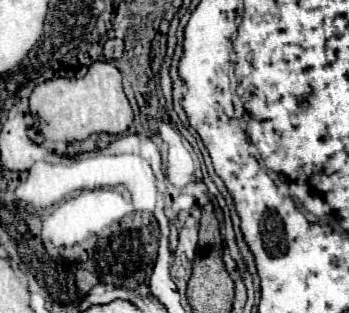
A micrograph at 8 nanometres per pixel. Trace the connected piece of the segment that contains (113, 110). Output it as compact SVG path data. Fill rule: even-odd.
M93 62L83 78L51 78L35 86L29 98L31 114L39 122L41 134L51 140L85 140L95 132L123 134L133 124L133 110L123 92L121 72L113 62Z

